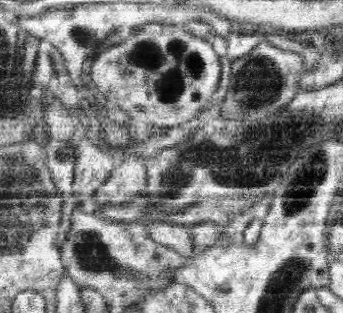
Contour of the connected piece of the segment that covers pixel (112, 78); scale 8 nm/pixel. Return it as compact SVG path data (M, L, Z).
M144 26L138 30L132 30L132 36L126 42L105 48L92 62L92 82L94 86L110 100L116 102L118 106L134 121L146 122L141 128L149 127L153 132L156 128L172 128L180 126L188 120L194 120L197 124L197 116L206 106L210 104L218 84L220 84L221 64L220 57L216 55L210 42L196 38L188 34L183 28L170 28L164 26Z

